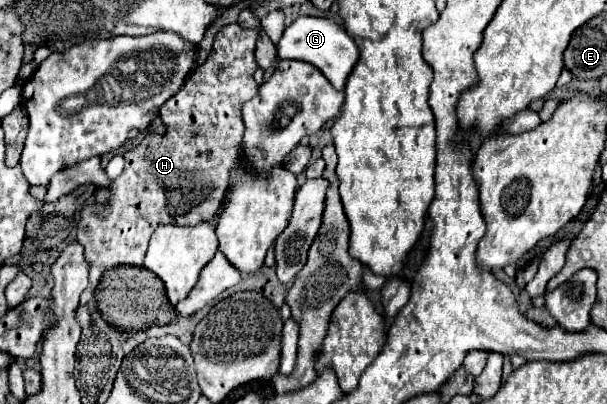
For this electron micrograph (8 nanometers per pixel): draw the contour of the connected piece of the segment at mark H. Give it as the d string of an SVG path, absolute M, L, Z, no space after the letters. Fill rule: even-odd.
M238 23L222 27L216 33L214 49L208 55L208 59L196 67L196 71L188 77L186 85L176 93L176 97L172 97L170 101L166 101L166 105L162 105L160 111L162 111L162 121L166 125L166 133L164 135L146 133L146 137L136 149L124 153L126 169L112 183L110 207L102 209L96 203L84 207L78 223L78 243L84 247L84 255L92 263L92 267L90 267L90 283L80 295L80 305L86 305L92 299L104 271L116 265L136 265L136 267L142 265L150 237L158 225L164 223L198 225L202 221L214 221L224 191L228 187L230 167L234 165L238 147L242 143L244 125L242 125L240 107L258 91L258 85L254 81L254 71L258 69L254 59L256 39L258 39L258 29L244 29ZM194 173L204 177L204 185L186 185L186 179L192 177Z

